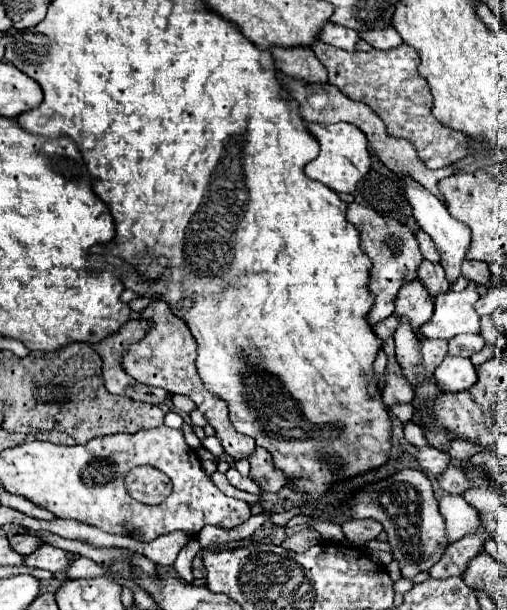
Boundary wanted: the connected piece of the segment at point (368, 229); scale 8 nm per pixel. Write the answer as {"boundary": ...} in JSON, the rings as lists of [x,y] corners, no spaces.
{"boundary":[[[351,203],[347,209],[347,219],[355,227],[359,227],[361,245],[363,245],[365,253],[371,257],[369,291],[375,297],[375,303],[373,303],[371,311],[367,313],[367,323],[373,327],[373,325],[385,321],[389,315],[393,315],[395,299],[397,299],[401,287],[405,283],[417,281],[417,269],[419,269],[419,263],[423,261],[423,255],[419,251],[419,243],[415,239],[415,233],[407,225],[403,225],[391,217],[383,217],[377,211],[373,211],[371,207]]]}

